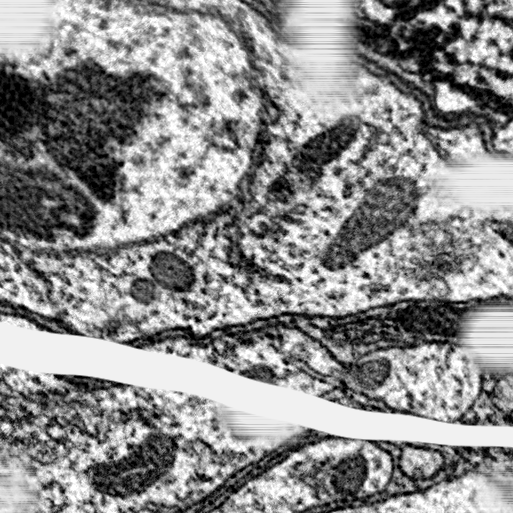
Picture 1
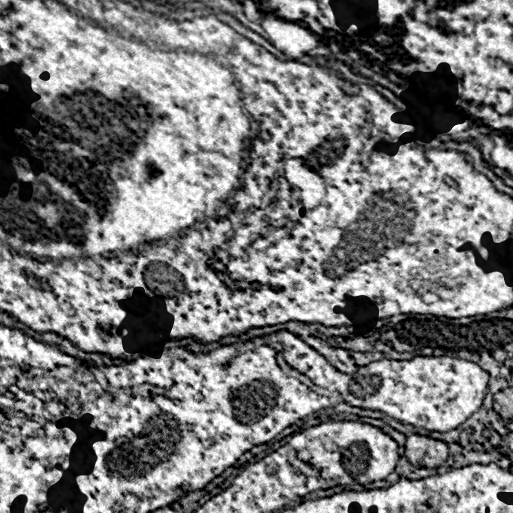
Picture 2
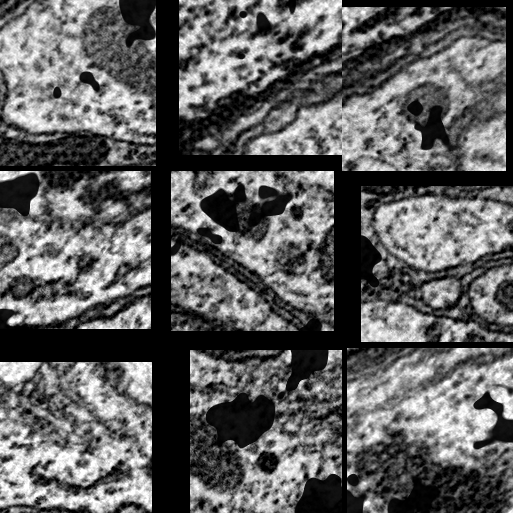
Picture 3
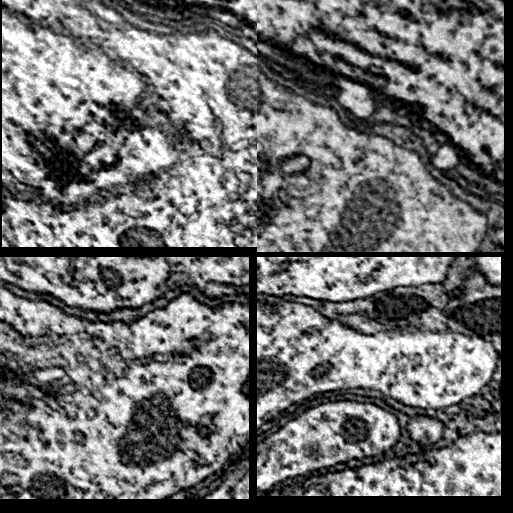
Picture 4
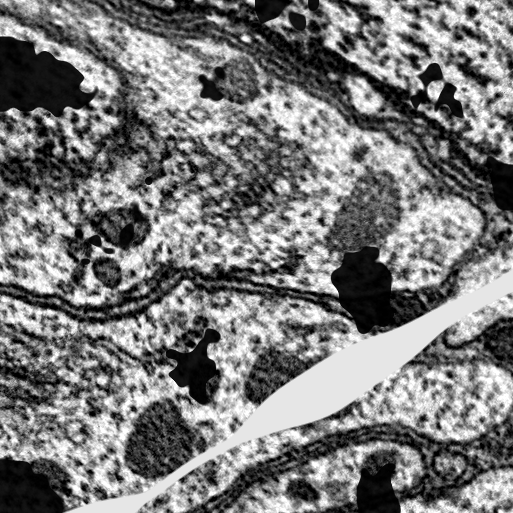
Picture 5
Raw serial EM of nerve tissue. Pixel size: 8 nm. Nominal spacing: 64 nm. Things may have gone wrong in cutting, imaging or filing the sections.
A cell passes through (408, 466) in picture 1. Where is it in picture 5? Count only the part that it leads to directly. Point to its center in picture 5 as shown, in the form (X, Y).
(452, 467)

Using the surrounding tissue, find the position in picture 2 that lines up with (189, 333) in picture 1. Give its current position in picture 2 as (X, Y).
(187, 348)

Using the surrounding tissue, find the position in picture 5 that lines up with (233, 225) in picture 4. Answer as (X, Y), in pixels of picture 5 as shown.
(218, 210)

